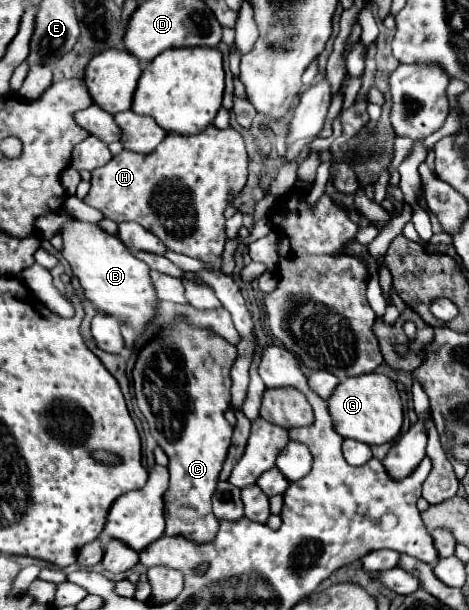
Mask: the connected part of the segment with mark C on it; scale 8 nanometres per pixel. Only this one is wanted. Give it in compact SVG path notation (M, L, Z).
M179 322L175 330L167 328L157 340L149 342L137 358L133 368L133 390L137 404L147 418L151 428L151 436L169 456L169 488L165 492L165 536L183 536L195 544L209 544L215 540L219 530L219 520L211 512L211 496L219 482L219 472L227 456L227 448L231 444L231 424L225 420L223 412L231 404L231 376L229 368L235 360L235 346L225 342L221 336L211 334L201 328L187 326Z

